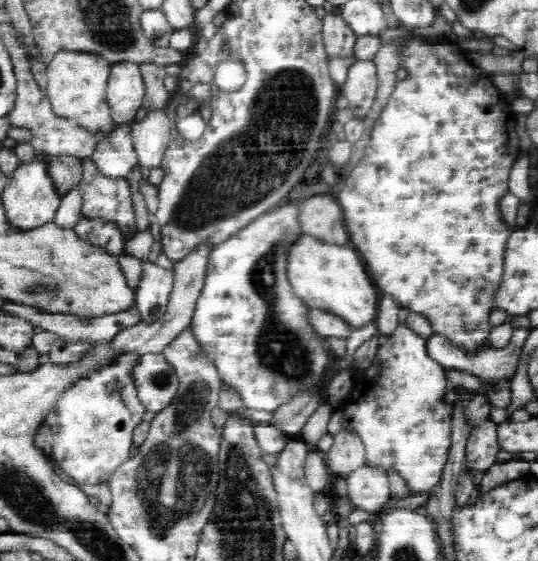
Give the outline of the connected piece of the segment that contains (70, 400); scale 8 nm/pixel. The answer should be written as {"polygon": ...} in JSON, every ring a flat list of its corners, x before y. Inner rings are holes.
{"polygon":[[123,351,115,355,105,368,100,368,100,365,93,367,85,376,73,381,70,388,56,400,54,408,47,413,45,422,49,424,53,433,51,461,81,485,107,482,115,469,129,460,134,428,146,412,137,395,133,369,139,366,139,360,139,353]]}

